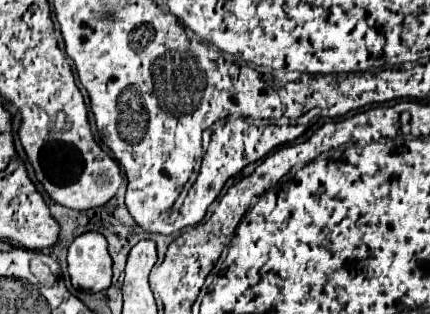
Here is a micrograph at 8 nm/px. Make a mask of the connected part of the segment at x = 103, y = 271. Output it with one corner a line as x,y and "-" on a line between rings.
99,232
77,236
69,246
67,262
75,290
101,292
111,286
113,260
107,252
107,240

